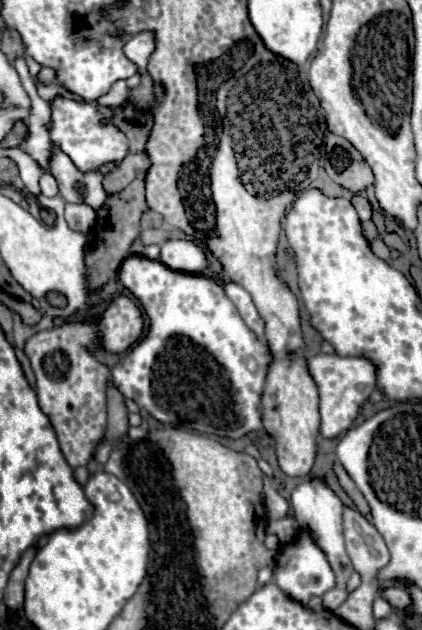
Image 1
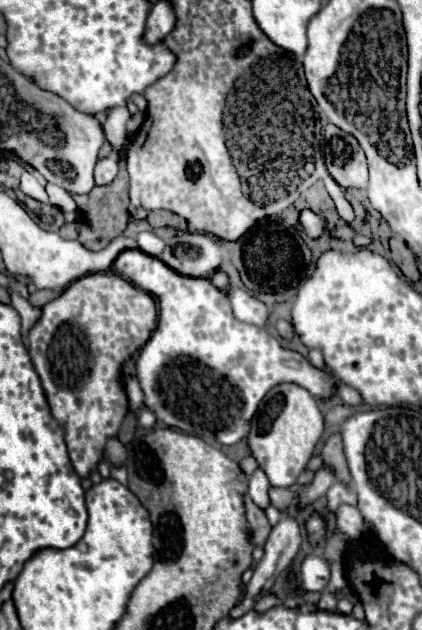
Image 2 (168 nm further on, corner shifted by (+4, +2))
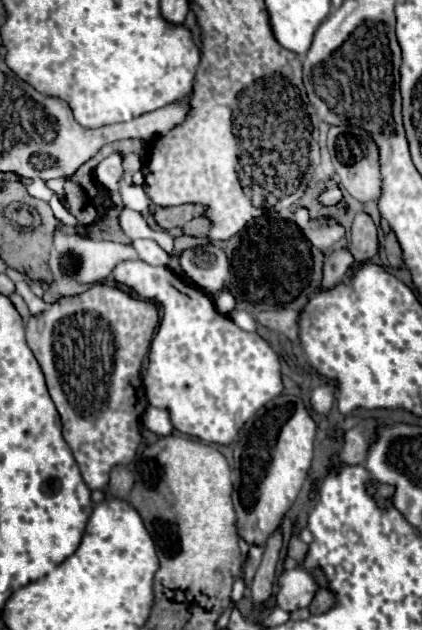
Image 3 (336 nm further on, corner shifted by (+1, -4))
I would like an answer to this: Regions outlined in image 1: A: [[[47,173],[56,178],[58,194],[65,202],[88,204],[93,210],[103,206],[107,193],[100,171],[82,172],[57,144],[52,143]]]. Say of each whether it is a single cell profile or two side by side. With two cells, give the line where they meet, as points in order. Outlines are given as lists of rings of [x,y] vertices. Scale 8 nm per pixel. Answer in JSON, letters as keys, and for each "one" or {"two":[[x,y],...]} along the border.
{"A":"one"}

